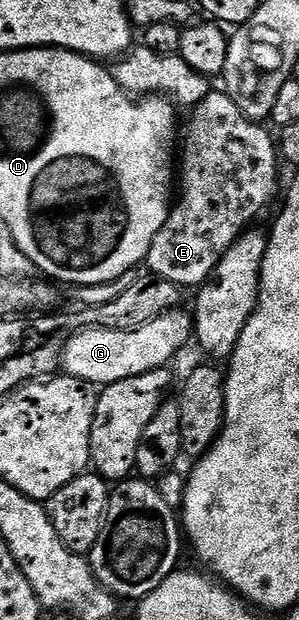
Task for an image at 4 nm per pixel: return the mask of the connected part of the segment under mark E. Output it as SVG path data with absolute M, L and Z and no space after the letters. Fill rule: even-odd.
M211 91L195 108L190 110L187 134L181 137L181 181L183 194L171 206L165 227L157 231L157 239L147 252L146 266L154 276L169 279L180 287L204 285L213 275L217 263L233 247L236 239L256 224L255 221L275 201L279 189L279 165L277 141L266 124L251 121L222 91Z

